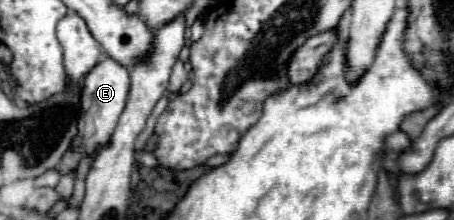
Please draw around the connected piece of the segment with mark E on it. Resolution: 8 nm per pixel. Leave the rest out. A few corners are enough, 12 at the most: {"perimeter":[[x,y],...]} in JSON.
{"perimeter":[[104,57],[84,77],[78,137],[58,165],[106,145],[126,107],[130,69]]}

